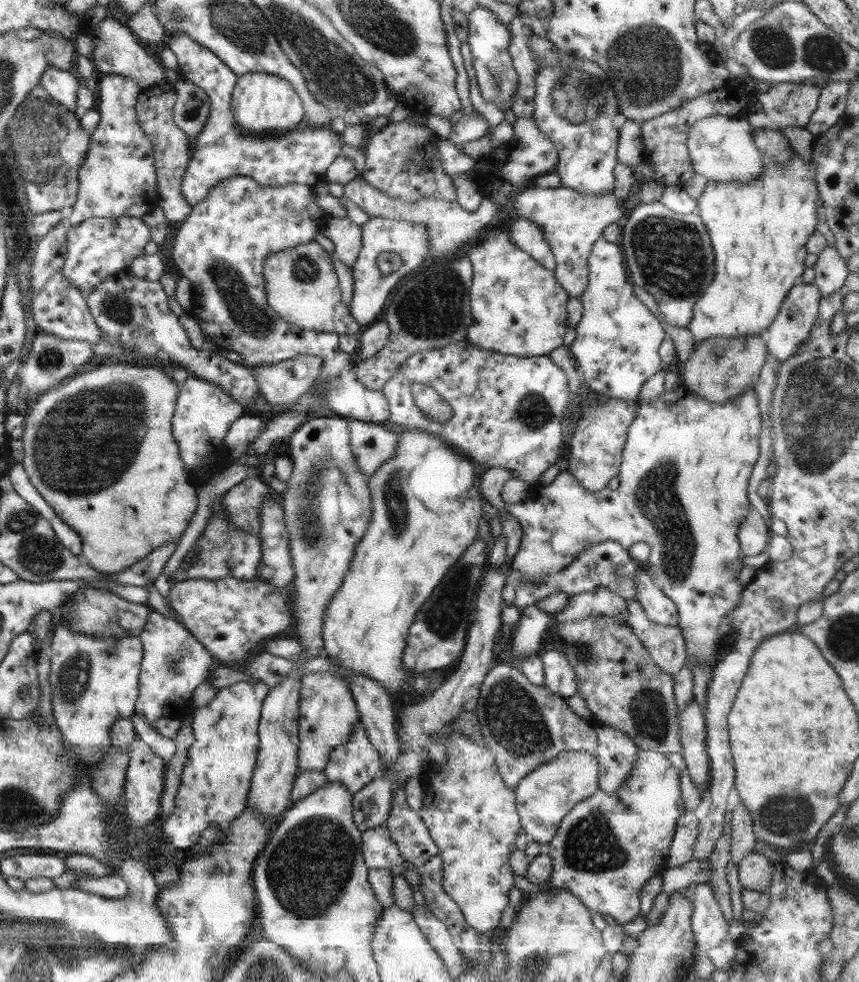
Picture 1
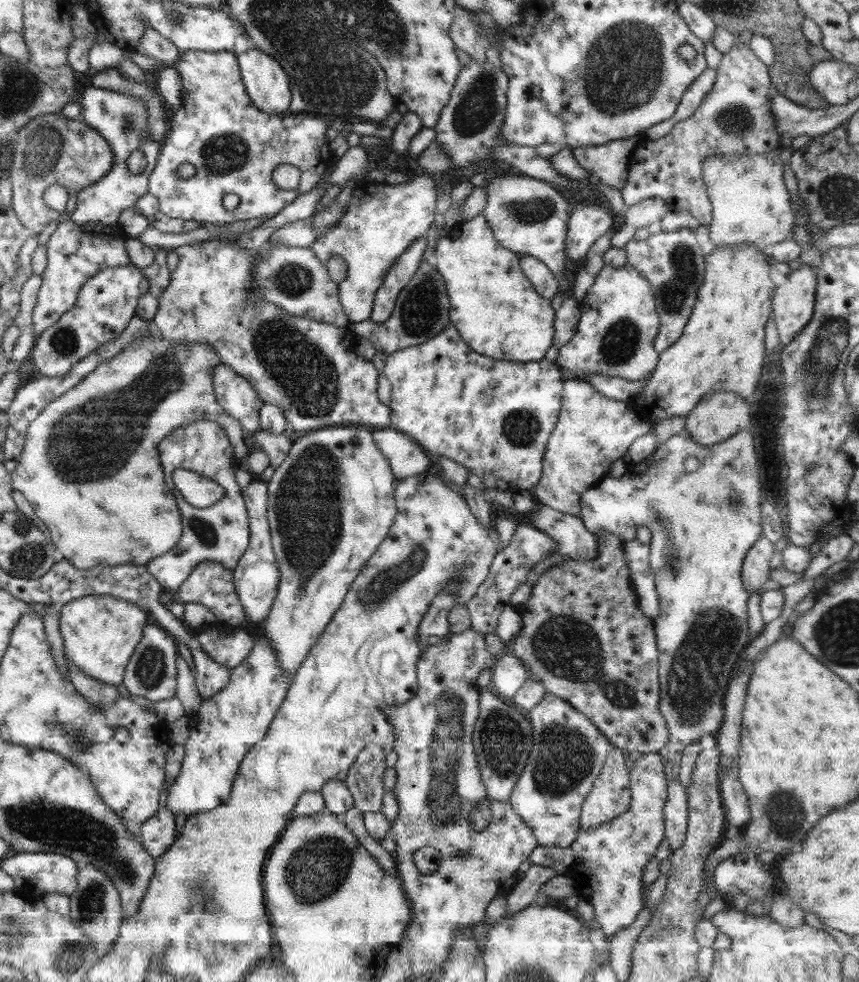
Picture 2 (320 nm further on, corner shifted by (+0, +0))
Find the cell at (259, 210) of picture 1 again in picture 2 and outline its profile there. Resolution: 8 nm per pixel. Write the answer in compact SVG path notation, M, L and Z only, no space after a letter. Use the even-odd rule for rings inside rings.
M212 240L206 242L200 242L200 244L186 244L180 247L174 248L174 252L179 256L178 266L171 272L170 281L168 286L164 289L158 301L158 308L154 318L151 319L151 324L154 331L168 340L173 340L175 343L183 345L189 345L192 343L206 343L210 345L219 356L219 362L229 366L236 374L241 378L244 378L252 388L256 391L256 394L261 398L264 403L274 404L279 406L284 411L286 420L292 424L292 428L296 432L307 432L310 430L316 430L324 428L324 426L338 425L344 426L376 426L376 429L388 428L390 424L390 407L384 405L378 399L377 388L378 379L380 373L373 362L367 358L362 358L359 354L356 354L354 346L356 345L356 335L348 328L334 326L327 322L315 321L309 318L302 318L294 316L284 309L268 302L265 298L257 296L255 294L255 276L253 276L253 268L257 261L257 254L253 254L251 250L242 249L242 247L232 244L231 242L224 242L220 240Z

